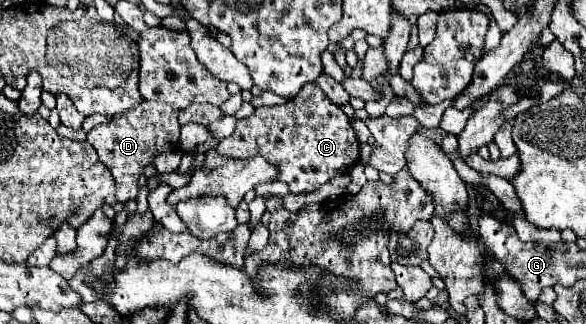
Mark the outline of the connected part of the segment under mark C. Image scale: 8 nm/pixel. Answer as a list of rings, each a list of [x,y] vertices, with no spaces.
[[[317,83],[303,85],[297,99],[283,105],[263,105],[253,115],[237,121],[231,137],[221,139],[217,149],[229,157],[263,155],[279,167],[279,179],[287,181],[291,193],[311,193],[339,175],[341,167],[359,161],[359,141],[347,115],[327,99]]]

